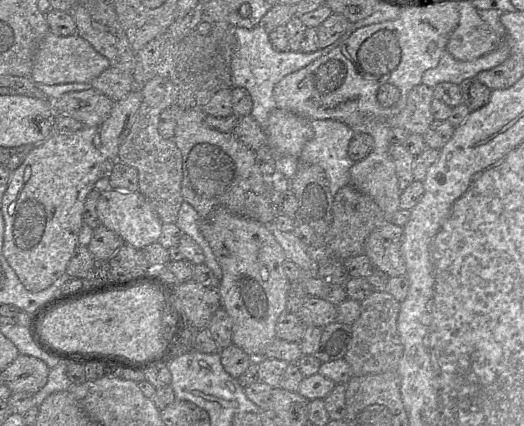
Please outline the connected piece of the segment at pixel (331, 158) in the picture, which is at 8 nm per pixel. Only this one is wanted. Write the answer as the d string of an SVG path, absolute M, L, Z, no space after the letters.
M310 120L313 138L304 146L299 160L321 166L329 181L333 196L340 188L351 184L350 169L355 163L348 154L355 131L347 124L333 120Z

